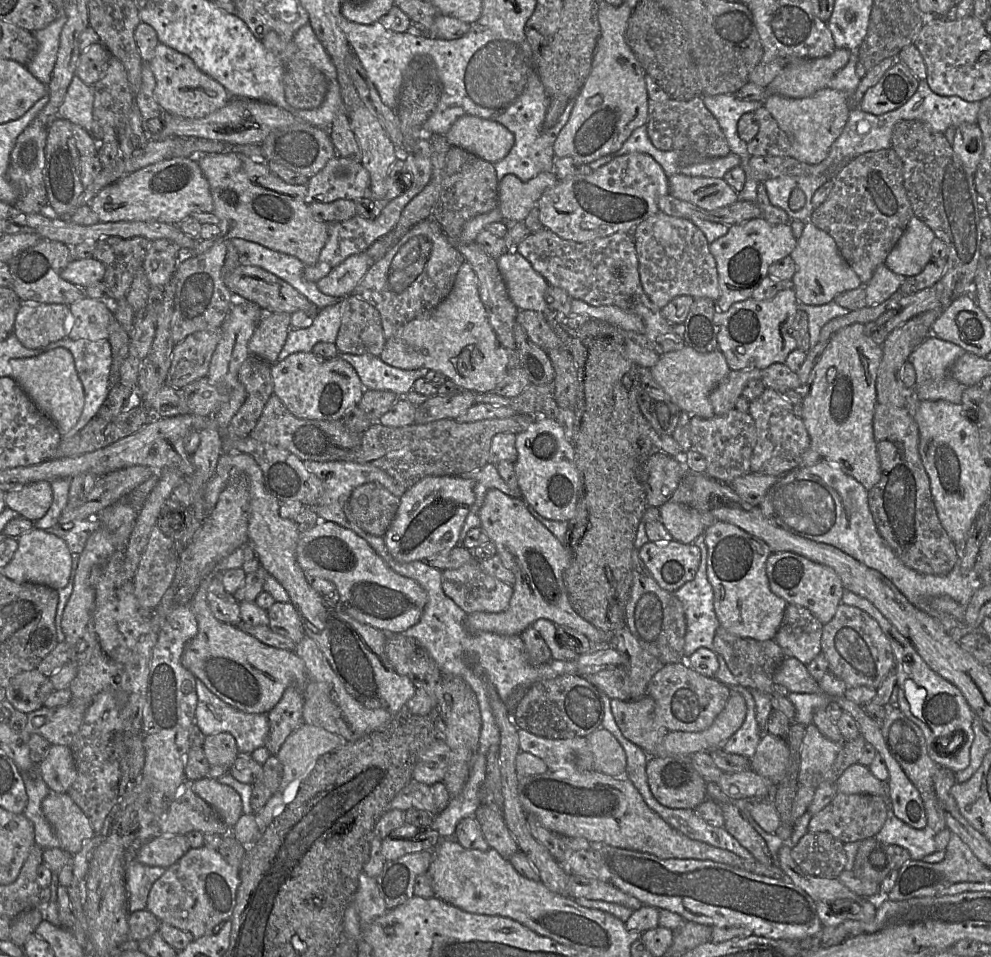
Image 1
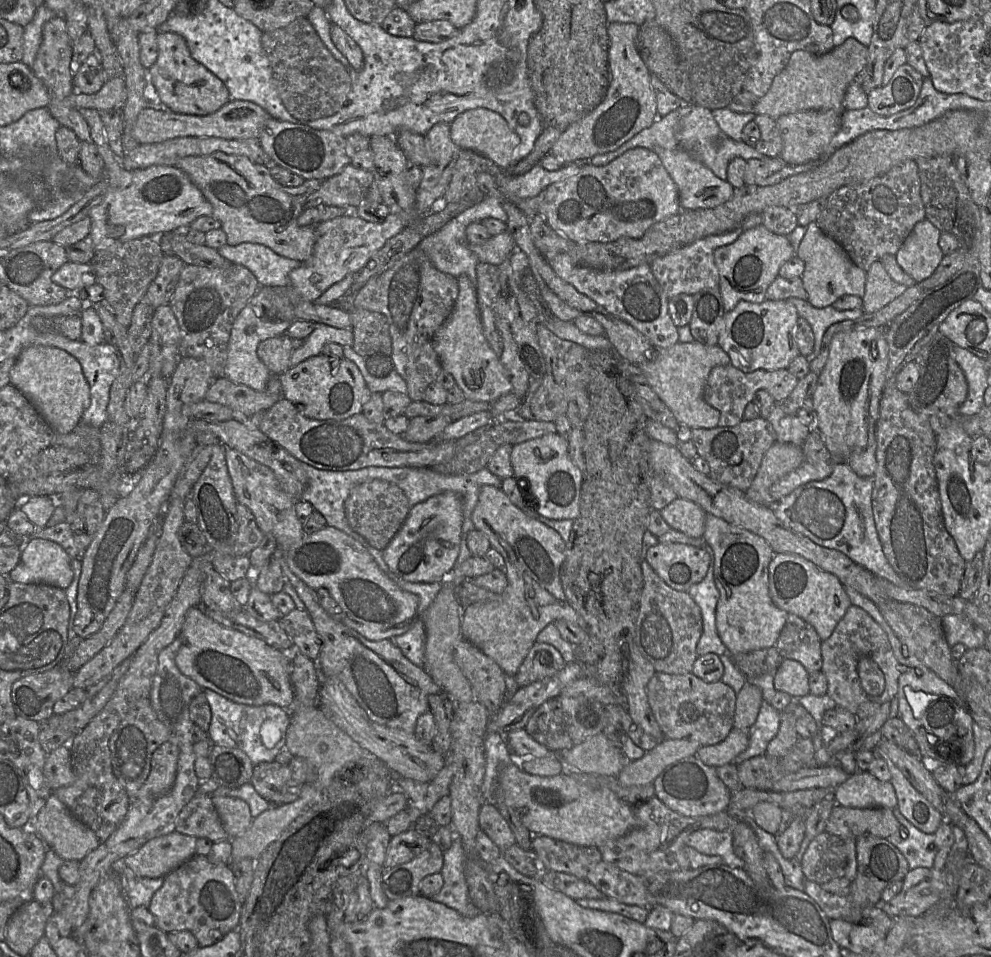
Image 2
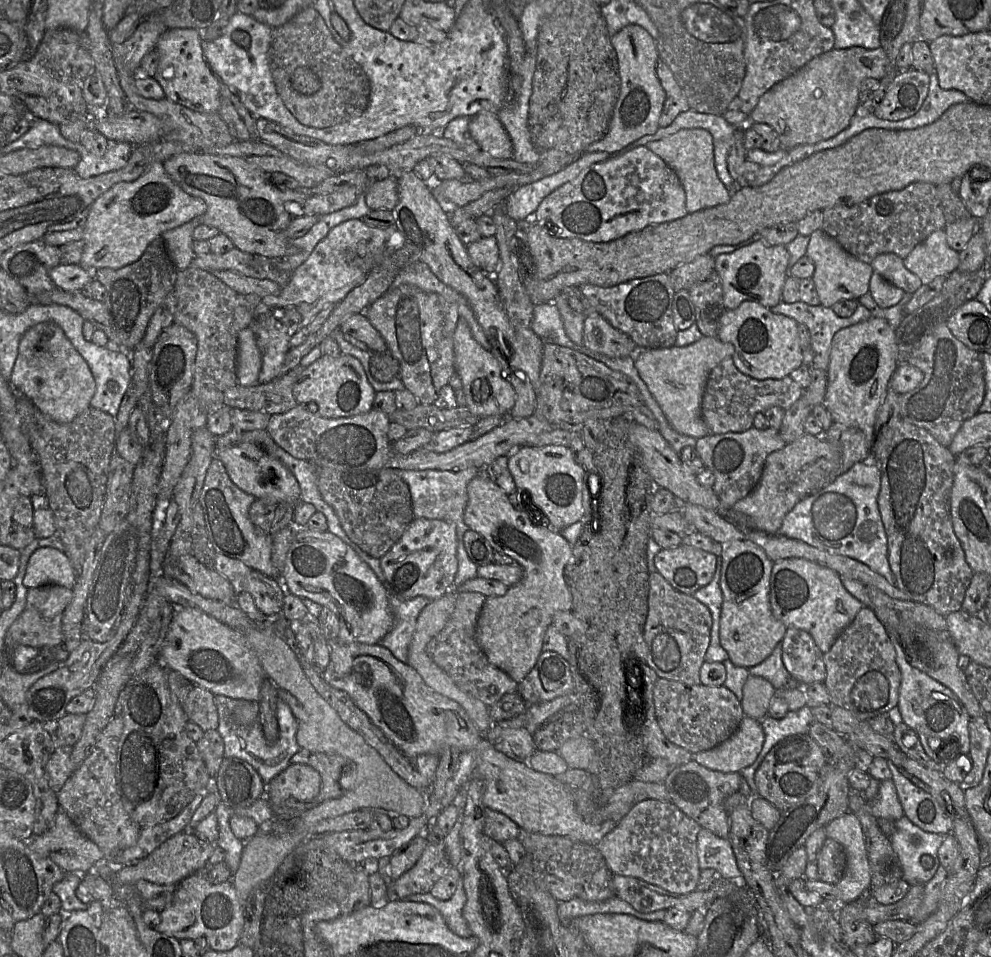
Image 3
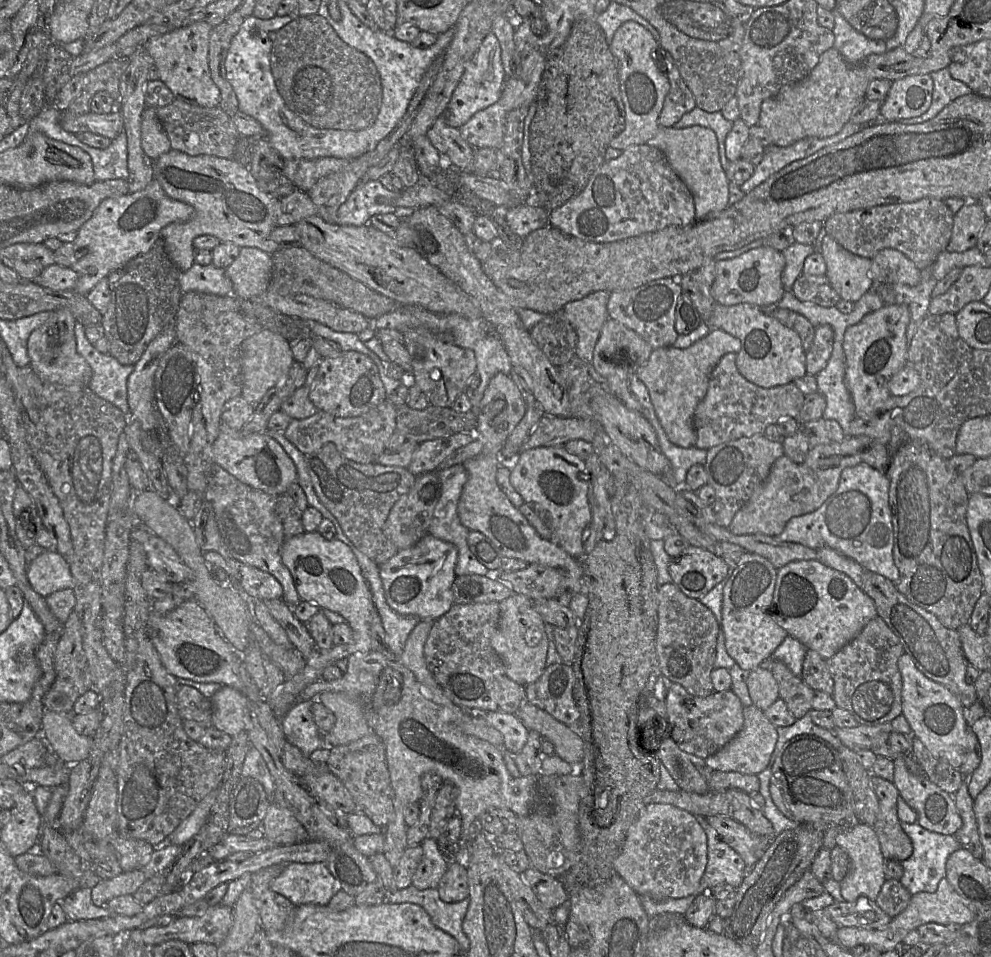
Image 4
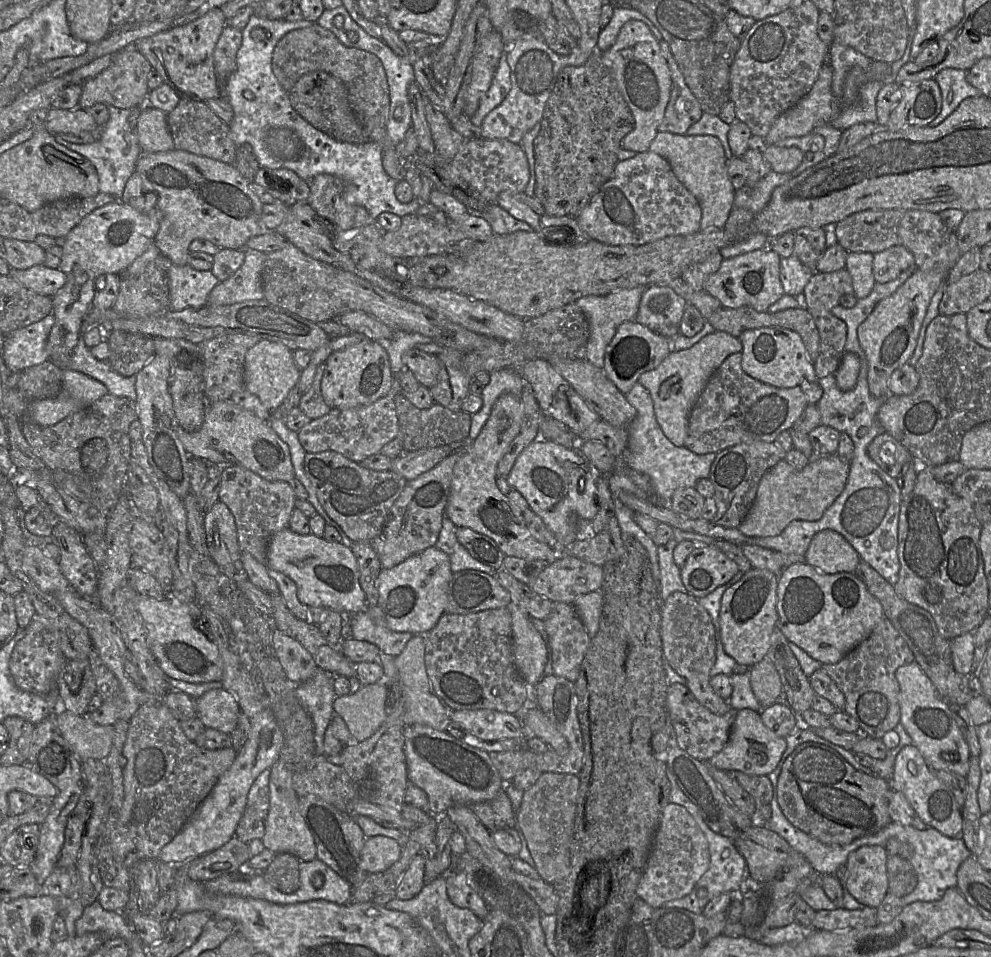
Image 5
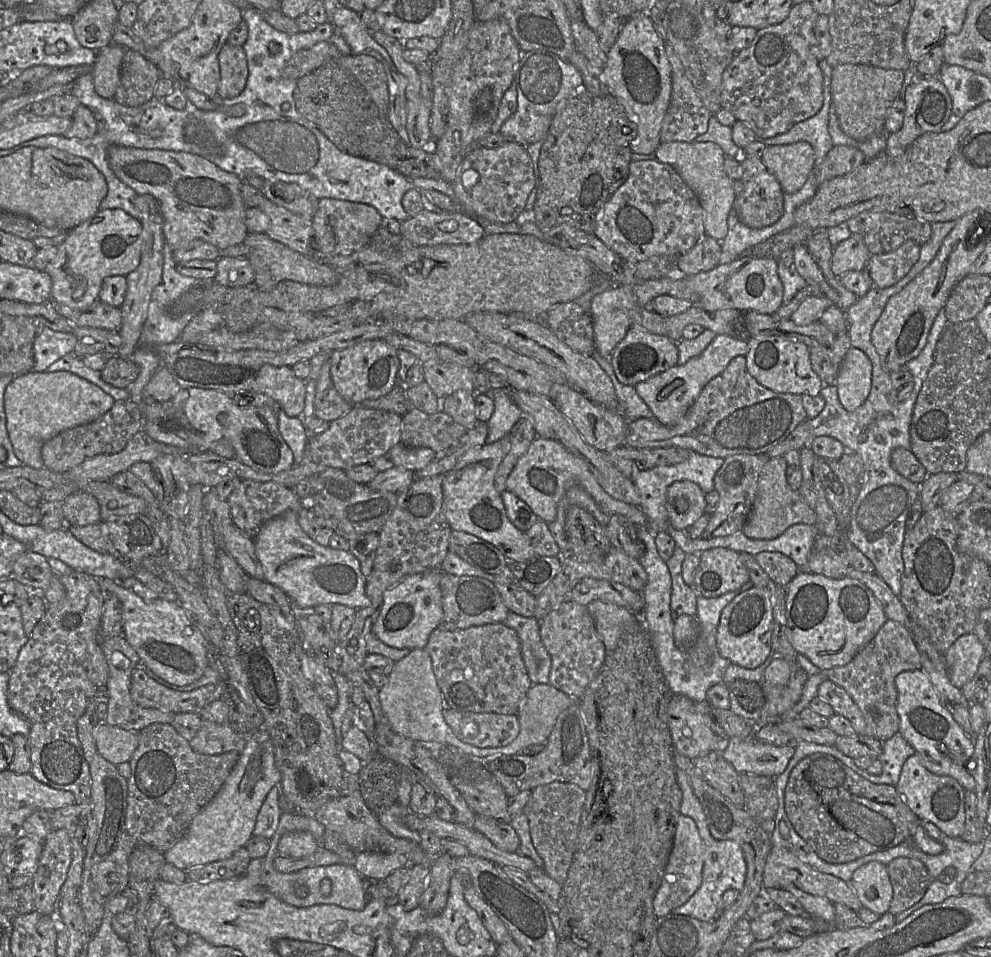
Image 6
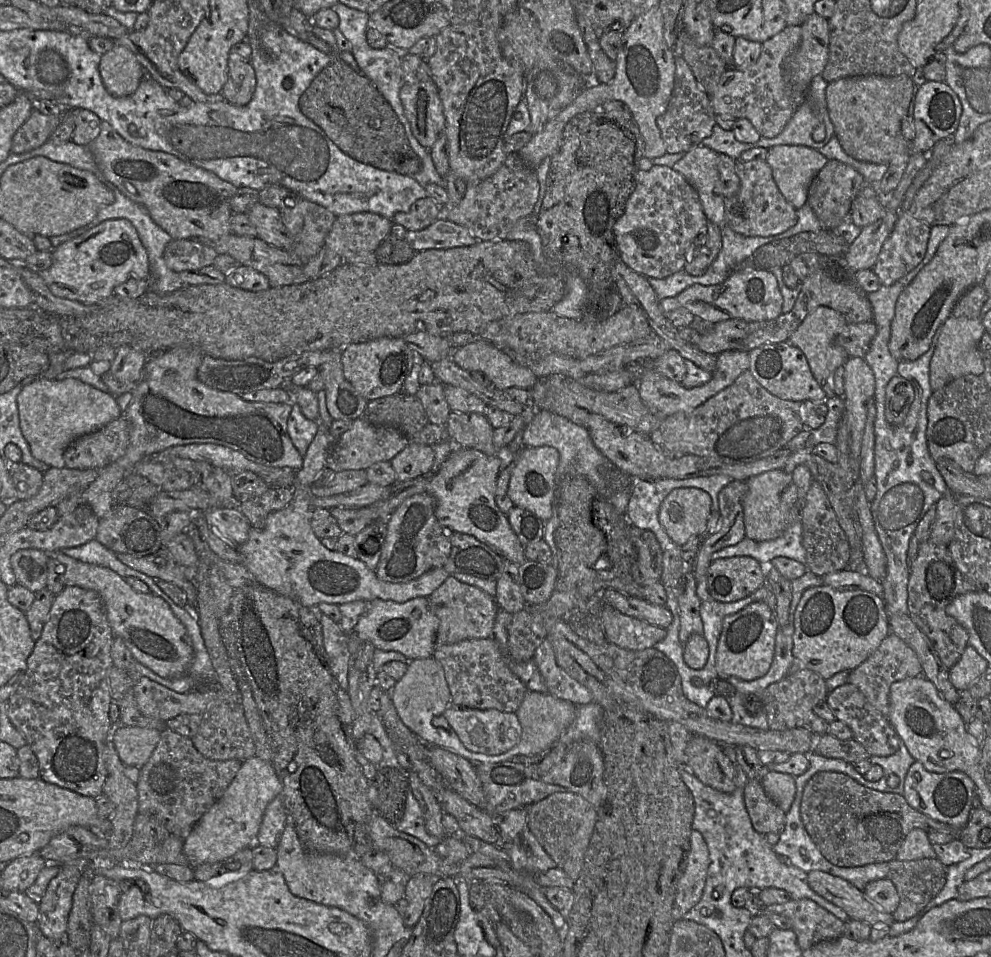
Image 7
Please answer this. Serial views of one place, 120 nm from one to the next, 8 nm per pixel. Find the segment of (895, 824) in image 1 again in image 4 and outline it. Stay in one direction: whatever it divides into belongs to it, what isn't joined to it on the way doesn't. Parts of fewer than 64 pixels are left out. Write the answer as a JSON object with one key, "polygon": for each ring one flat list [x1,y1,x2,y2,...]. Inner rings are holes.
{"polygon":[[900,823,903,831,912,841,913,853,901,861,904,869,901,883,908,891,915,895,919,892,935,892,942,878,946,876,946,862,948,857,961,847,961,844,954,835,946,835,929,831,918,823]]}

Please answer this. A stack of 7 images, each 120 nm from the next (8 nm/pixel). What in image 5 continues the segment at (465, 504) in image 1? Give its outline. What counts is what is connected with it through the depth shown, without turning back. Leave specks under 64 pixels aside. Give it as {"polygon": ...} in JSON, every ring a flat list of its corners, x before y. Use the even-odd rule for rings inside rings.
{"polygon":[[435,546,406,559,389,569,382,569,378,579,378,606,383,610,388,627,396,632,427,634,437,624,440,617,447,613,448,587,453,572,448,554]]}

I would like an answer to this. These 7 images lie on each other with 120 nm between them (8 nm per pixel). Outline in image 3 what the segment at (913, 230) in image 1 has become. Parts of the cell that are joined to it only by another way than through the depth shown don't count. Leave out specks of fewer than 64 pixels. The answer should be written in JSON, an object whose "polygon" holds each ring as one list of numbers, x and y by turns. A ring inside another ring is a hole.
{"polygon":[[937,230,916,245,903,260,905,267,927,284,956,270,959,252,948,245,945,231]]}

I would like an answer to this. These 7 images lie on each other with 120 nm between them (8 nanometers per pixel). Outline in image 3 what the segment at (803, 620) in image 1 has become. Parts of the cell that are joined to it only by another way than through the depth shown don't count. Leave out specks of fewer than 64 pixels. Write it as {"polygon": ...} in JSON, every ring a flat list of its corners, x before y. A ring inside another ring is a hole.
{"polygon":[[787,627,781,647,783,664,798,684,807,686,815,682,824,683,824,653,808,632]]}

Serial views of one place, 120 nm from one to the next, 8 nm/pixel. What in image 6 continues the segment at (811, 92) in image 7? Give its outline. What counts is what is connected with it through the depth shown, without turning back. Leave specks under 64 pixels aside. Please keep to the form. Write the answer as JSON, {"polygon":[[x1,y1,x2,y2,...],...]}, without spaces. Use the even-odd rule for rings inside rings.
{"polygon":[[826,59,819,61,819,66,823,75,822,93,824,100,819,112,811,118,794,124,785,133,762,140,766,146,806,142,814,150,816,165,827,156,833,147,832,139,828,132,828,119,831,107,830,85,833,68,826,62]]}

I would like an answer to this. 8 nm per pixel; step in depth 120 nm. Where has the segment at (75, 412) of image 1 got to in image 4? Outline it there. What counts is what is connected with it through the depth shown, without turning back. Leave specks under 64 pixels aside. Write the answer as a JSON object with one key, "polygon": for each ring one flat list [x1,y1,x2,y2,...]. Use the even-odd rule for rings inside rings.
{"polygon":[[68,309,53,311,51,316,27,340,27,353,33,371,42,379,70,389,83,389,92,377,92,369,77,352,74,336,76,320]]}

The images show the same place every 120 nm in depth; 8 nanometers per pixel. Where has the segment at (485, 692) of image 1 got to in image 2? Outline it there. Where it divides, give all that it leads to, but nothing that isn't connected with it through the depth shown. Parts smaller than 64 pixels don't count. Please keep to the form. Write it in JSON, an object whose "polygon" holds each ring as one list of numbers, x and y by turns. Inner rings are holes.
{"polygon":[[365,539,365,542,368,544,368,547,366,547,364,544,362,544,360,541,358,541,363,547,365,547,368,552,373,556,374,560,376,561,376,563,378,564,378,566,380,567,380,569,392,580,394,581,401,589,411,592,415,595,418,596,419,601,418,601,418,607,417,607,417,612,416,612,416,618,413,622,413,624,411,625,411,627,404,633,400,634,400,635,396,635,394,637,391,638,391,640,393,641,393,643,395,645,397,645,400,650,402,651,403,655,408,658,413,664,416,664,422,668,424,668,424,670,430,675,430,677,433,679,433,681,441,687,441,689,446,692,447,694,450,695,450,697,455,701,455,702,471,702,473,700,476,700,474,698,473,695,473,691,471,688,471,685,469,683,469,681,466,679,466,677,464,676,464,674,462,673,462,671,460,670,459,666,457,665,455,658,454,658,454,648,456,646,456,644,458,643,458,641,460,639,462,639,462,632,461,632,461,620,462,620,462,611,464,609,464,606,461,605,459,599,457,598,457,594,456,594,456,586,453,585,451,582,445,582,441,581,441,582,432,582,432,583,424,583,424,582,410,582,410,581,406,581,403,578,399,577,397,574,395,574,387,565,387,563,384,560,383,557,383,550,377,549,373,546,371,546,369,544,369,542]]}

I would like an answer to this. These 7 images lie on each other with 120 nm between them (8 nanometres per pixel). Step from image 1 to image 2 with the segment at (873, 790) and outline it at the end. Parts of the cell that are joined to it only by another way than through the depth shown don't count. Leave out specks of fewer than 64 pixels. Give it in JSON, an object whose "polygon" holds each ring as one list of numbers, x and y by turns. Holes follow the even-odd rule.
{"polygon":[[869,770,851,774,834,790,836,804,851,808,897,808,895,789,890,781,881,781]]}

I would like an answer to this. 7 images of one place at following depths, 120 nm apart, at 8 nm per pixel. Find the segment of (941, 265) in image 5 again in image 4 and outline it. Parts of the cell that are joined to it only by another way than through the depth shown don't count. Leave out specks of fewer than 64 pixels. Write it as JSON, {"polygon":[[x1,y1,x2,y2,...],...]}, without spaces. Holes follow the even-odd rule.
{"polygon":[[885,304,847,328,843,338,845,383,851,394,856,417,872,416,890,396,889,381,907,360,907,327,910,311,905,304]]}

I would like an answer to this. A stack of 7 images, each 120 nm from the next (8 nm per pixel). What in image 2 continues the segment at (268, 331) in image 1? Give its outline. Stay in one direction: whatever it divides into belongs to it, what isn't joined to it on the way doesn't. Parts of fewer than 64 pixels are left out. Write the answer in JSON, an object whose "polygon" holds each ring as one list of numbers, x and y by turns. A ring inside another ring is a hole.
{"polygon":[[287,334,267,338,259,343,257,356,272,375,279,375,290,367,291,353,298,342]]}

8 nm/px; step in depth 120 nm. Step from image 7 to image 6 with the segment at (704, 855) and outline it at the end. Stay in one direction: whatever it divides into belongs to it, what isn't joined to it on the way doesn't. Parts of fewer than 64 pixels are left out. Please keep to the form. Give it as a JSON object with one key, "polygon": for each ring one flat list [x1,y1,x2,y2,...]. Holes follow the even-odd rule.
{"polygon":[[680,814,677,820,673,849,669,856,661,885,653,900,657,917,673,913,674,909,685,904,699,889,703,879,704,842,694,820]]}

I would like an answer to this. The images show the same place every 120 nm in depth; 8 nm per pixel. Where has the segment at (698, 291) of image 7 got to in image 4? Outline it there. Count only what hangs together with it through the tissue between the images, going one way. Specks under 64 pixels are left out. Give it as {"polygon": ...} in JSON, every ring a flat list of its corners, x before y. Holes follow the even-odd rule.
{"polygon":[[760,246,737,257,716,261,716,277,711,287,715,301,725,306,748,303,760,308,780,301,785,289,782,284,782,273,785,268,785,257,781,251]]}

